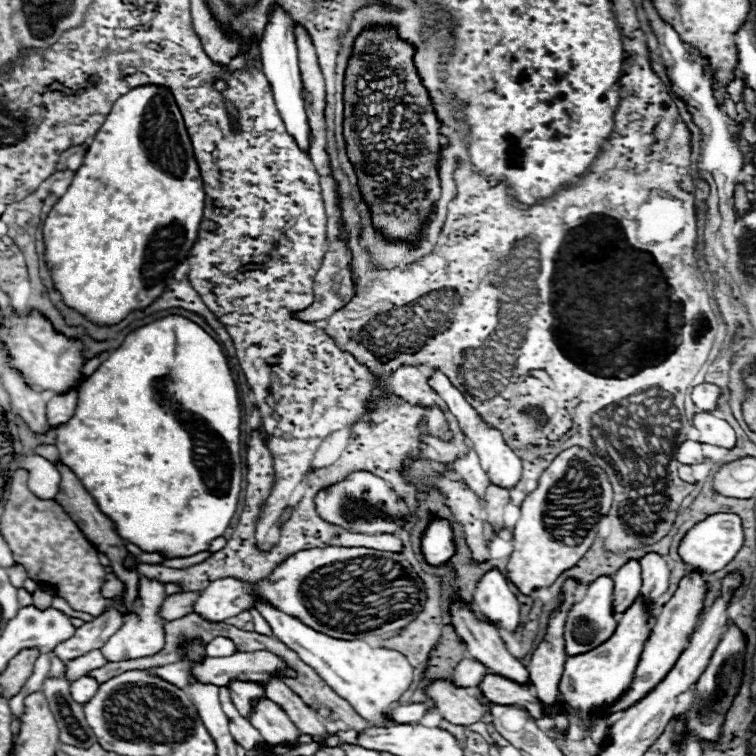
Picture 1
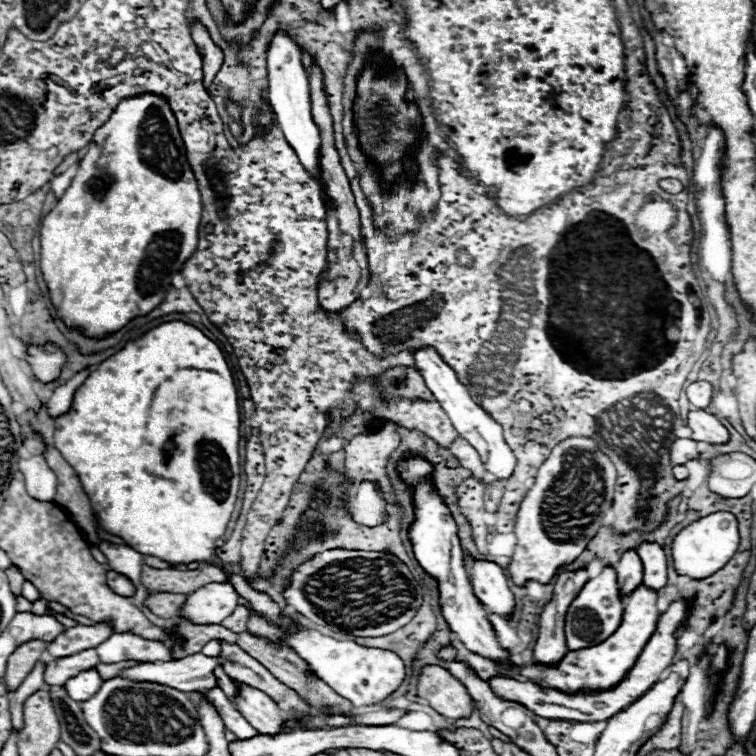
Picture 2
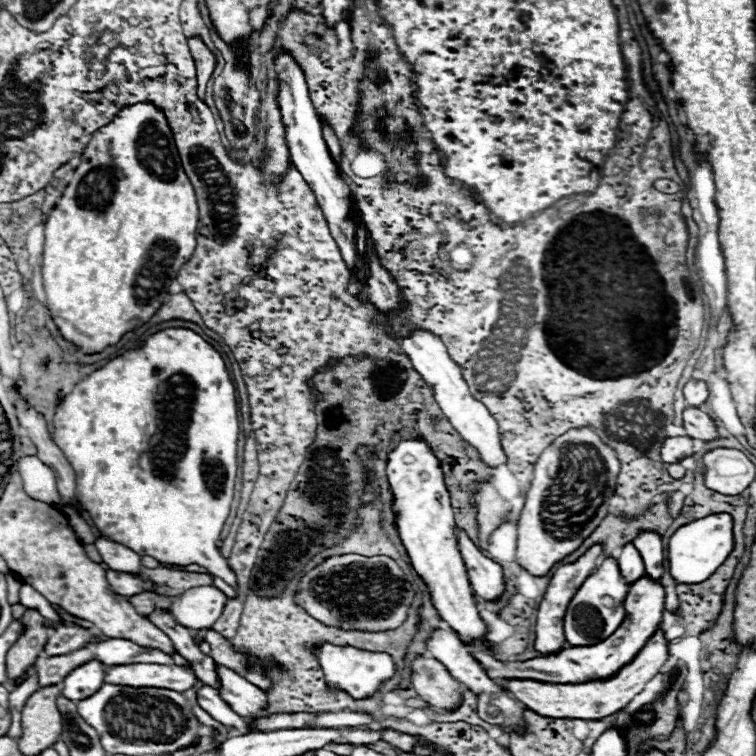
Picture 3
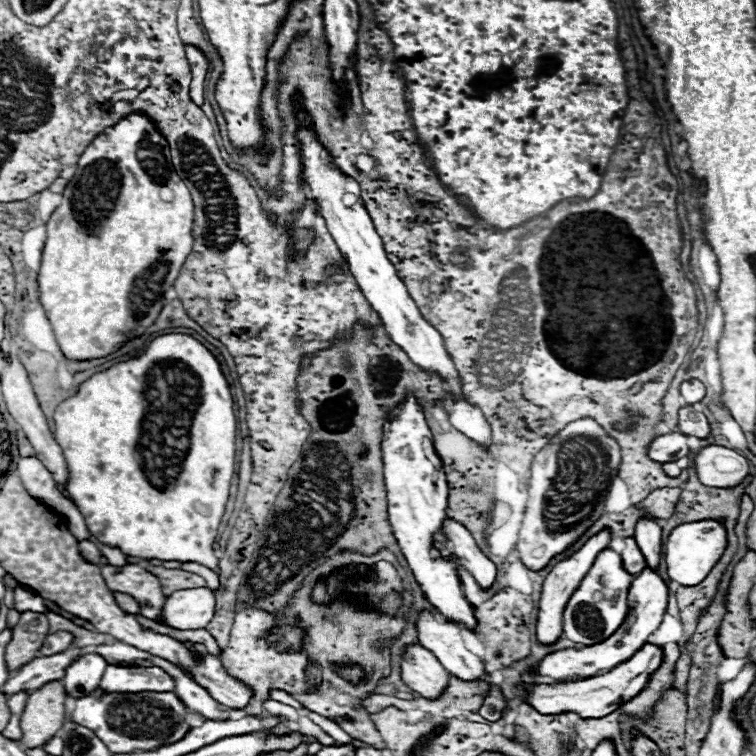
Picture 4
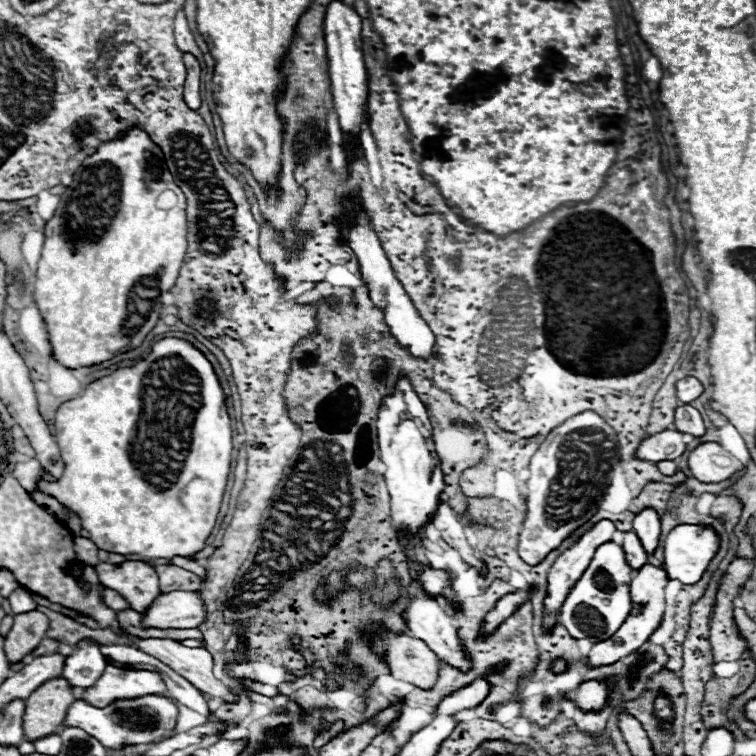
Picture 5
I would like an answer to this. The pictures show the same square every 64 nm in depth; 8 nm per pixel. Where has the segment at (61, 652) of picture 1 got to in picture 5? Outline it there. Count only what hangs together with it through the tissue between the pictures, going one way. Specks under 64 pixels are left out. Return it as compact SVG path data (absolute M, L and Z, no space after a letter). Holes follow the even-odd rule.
M46 638L40 642L40 646L34 650L34 656L44 656L44 654L54 654L58 652L60 648L60 642L58 640L52 640L52 638Z

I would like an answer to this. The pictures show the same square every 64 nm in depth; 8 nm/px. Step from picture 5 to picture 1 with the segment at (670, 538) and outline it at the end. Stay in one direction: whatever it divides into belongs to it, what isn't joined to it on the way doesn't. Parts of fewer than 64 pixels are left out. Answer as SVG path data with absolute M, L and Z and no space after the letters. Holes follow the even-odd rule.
M712 514L686 534L686 538L680 542L678 554L690 566L690 570L712 574L726 568L726 564L730 564L730 560L734 560L734 556L740 552L742 544L744 544L744 528L742 528L740 516L738 514Z

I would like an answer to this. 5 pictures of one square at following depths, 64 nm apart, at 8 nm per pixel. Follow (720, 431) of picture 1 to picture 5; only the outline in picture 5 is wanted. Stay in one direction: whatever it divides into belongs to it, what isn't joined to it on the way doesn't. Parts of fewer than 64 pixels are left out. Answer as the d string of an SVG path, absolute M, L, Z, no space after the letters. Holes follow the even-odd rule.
M684 404L684 406L676 408L676 420L674 420L674 424L676 424L678 432L684 432L684 434L692 434L692 436L706 434L702 414L696 408L692 408L690 404Z

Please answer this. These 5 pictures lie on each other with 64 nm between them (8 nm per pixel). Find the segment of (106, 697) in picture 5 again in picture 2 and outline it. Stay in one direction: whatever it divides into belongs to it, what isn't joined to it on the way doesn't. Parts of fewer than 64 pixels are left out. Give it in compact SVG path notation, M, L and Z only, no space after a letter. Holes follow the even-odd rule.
M194 654L172 662L146 662L120 672L120 676L132 680L150 680L178 688L180 692L192 692L218 686L214 668L222 668L222 662L218 658Z

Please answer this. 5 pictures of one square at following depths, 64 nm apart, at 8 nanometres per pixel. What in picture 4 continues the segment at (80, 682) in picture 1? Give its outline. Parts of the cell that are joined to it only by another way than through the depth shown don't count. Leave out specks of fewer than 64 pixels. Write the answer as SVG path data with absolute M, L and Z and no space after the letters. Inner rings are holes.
M84 654L74 660L62 678L62 684L66 684L70 698L82 698L94 692L100 686L106 666L106 660L98 654Z

